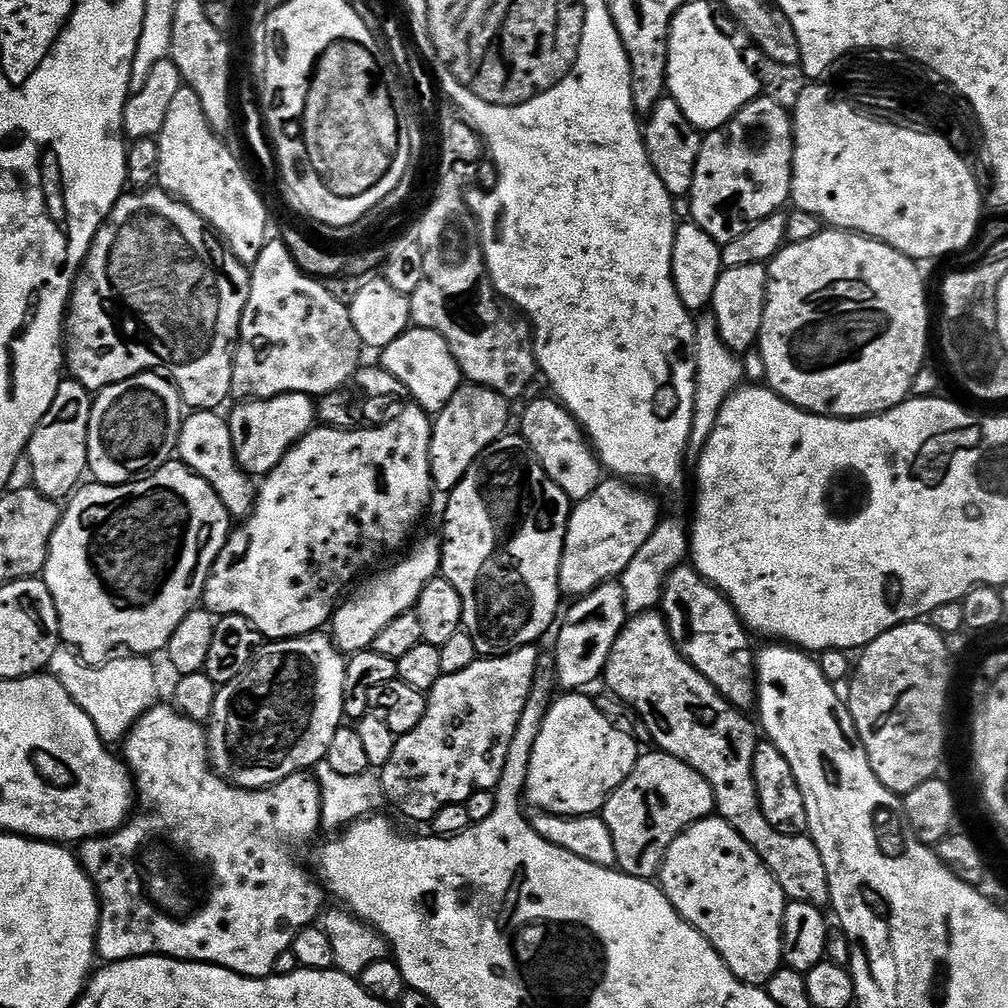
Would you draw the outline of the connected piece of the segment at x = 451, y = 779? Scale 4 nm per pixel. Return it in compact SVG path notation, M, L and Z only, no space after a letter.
M529 646L514 650L505 656L478 658L473 664L466 666L466 670L458 670L458 674L444 674L438 678L438 682L432 687L431 692L427 693L428 705L426 714L422 714L422 722L418 722L418 726L414 726L414 730L410 730L405 736L397 739L394 754L390 754L390 762L386 762L386 766L379 769L378 772L383 795L406 819L430 822L434 818L434 814L438 814L438 810L442 810L442 806L465 804L476 792L492 792L495 789L496 783L502 778L502 766L506 766L506 754L510 754L510 741L514 739L514 730L518 730L518 718L522 718L526 698L530 696L530 686L534 682L536 663L539 662L542 655L541 649L538 649L539 647Z

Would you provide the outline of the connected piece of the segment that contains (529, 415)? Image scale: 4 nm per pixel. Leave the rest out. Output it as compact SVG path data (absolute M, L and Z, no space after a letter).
M547 399L529 402L528 409L520 420L518 432L536 455L536 461L542 466L542 470L546 470L549 478L568 495L569 501L579 502L594 494L599 486L602 465L596 459L596 453L593 452L580 423L567 412L559 400Z

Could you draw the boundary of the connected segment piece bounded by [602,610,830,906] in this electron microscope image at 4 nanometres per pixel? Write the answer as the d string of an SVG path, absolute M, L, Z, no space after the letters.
M659 611L643 612L625 624L614 642L614 650L610 650L602 684L635 713L659 751L686 762L686 766L698 770L710 782L719 819L725 820L762 858L789 901L817 906L829 903L826 866L822 866L822 854L818 854L812 837L778 834L766 822L766 814L762 814L752 773L757 729L754 724L752 729L741 709L723 700L714 685L690 666L674 646L668 624Z

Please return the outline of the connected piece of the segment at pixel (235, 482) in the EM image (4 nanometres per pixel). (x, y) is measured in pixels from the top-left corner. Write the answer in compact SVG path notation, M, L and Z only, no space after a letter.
M216 410L189 411L184 417L184 424L180 427L176 451L179 463L201 476L214 490L214 494L222 498L222 506L226 506L233 521L240 522L251 516L252 509L256 506L258 488L253 477L237 466L234 442L230 438L230 426L227 419L220 415L221 413Z

